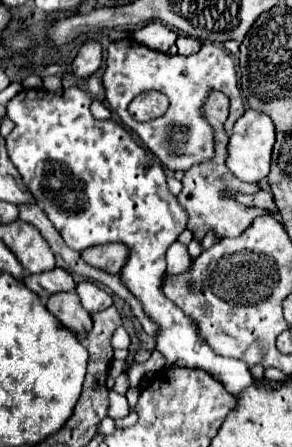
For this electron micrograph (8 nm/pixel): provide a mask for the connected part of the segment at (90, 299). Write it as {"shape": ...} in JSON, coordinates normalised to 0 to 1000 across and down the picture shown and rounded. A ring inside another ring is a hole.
{"shape":[[[281,631],[260,644],[260,658],[274,662],[274,676],[288,685],[288,694],[301,694],[308,702],[322,698],[349,698],[384,680],[384,667],[370,653],[356,653],[349,644],[336,644],[322,631]]]}

